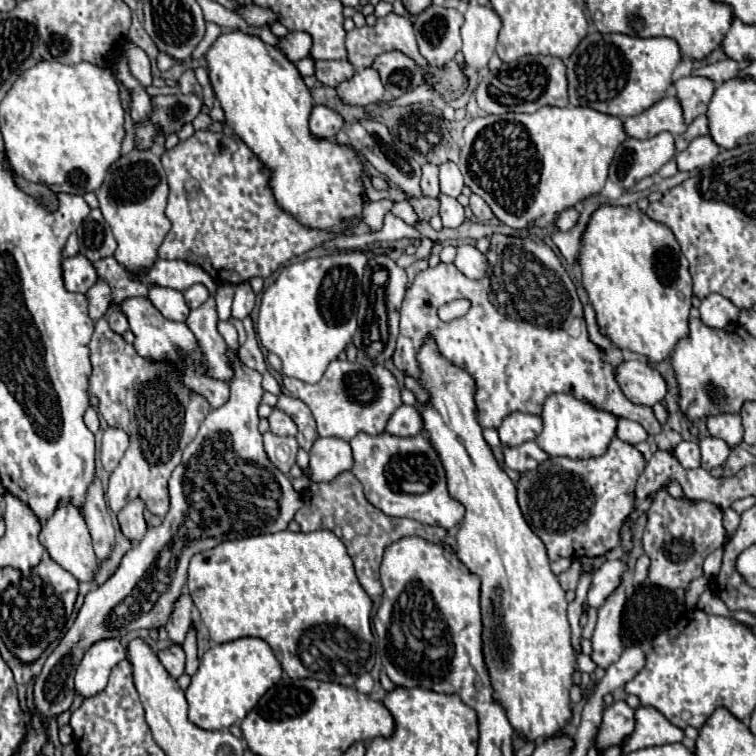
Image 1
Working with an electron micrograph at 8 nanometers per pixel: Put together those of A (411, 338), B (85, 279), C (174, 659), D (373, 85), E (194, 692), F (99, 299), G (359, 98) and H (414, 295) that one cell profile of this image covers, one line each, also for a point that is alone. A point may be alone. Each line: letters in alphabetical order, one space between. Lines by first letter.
A H
B
C
D G
E
F

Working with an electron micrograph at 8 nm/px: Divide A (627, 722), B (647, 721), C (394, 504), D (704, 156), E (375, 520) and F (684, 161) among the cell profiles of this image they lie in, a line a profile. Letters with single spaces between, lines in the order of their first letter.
A
B
C
D F
E

